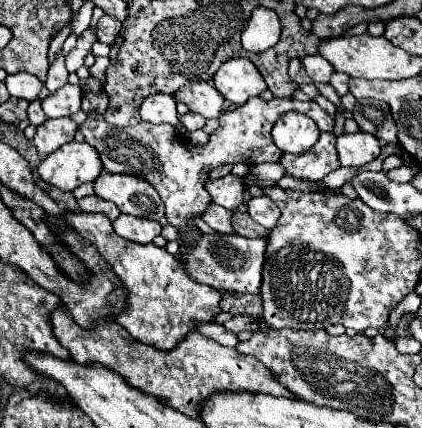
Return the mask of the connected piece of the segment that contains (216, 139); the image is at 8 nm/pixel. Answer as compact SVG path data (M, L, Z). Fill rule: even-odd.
M88 92L82 96L82 110L86 112L86 122L78 126L82 136L94 150L98 152L104 170L106 172L122 172L122 174L134 174L142 176L146 182L150 182L162 202L166 204L166 218L170 224L174 224L180 232L182 230L194 230L194 234L200 234L198 228L188 226L188 218L202 216L202 210L210 204L210 194L204 190L204 182L208 180L208 170L212 170L218 164L245 163L256 166L262 162L278 162L282 156L282 150L274 144L270 130L274 122L280 118L280 114L286 114L290 110L310 114L310 118L318 124L320 132L332 132L334 118L326 114L316 102L298 102L298 100L270 100L264 102L258 96L248 98L244 106L238 106L236 110L224 112L220 116L220 126L210 134L210 140L204 146L192 146L184 136L176 132L170 124L146 124L140 122L136 126L116 128L104 120L104 112L108 108L108 94L102 92Z

